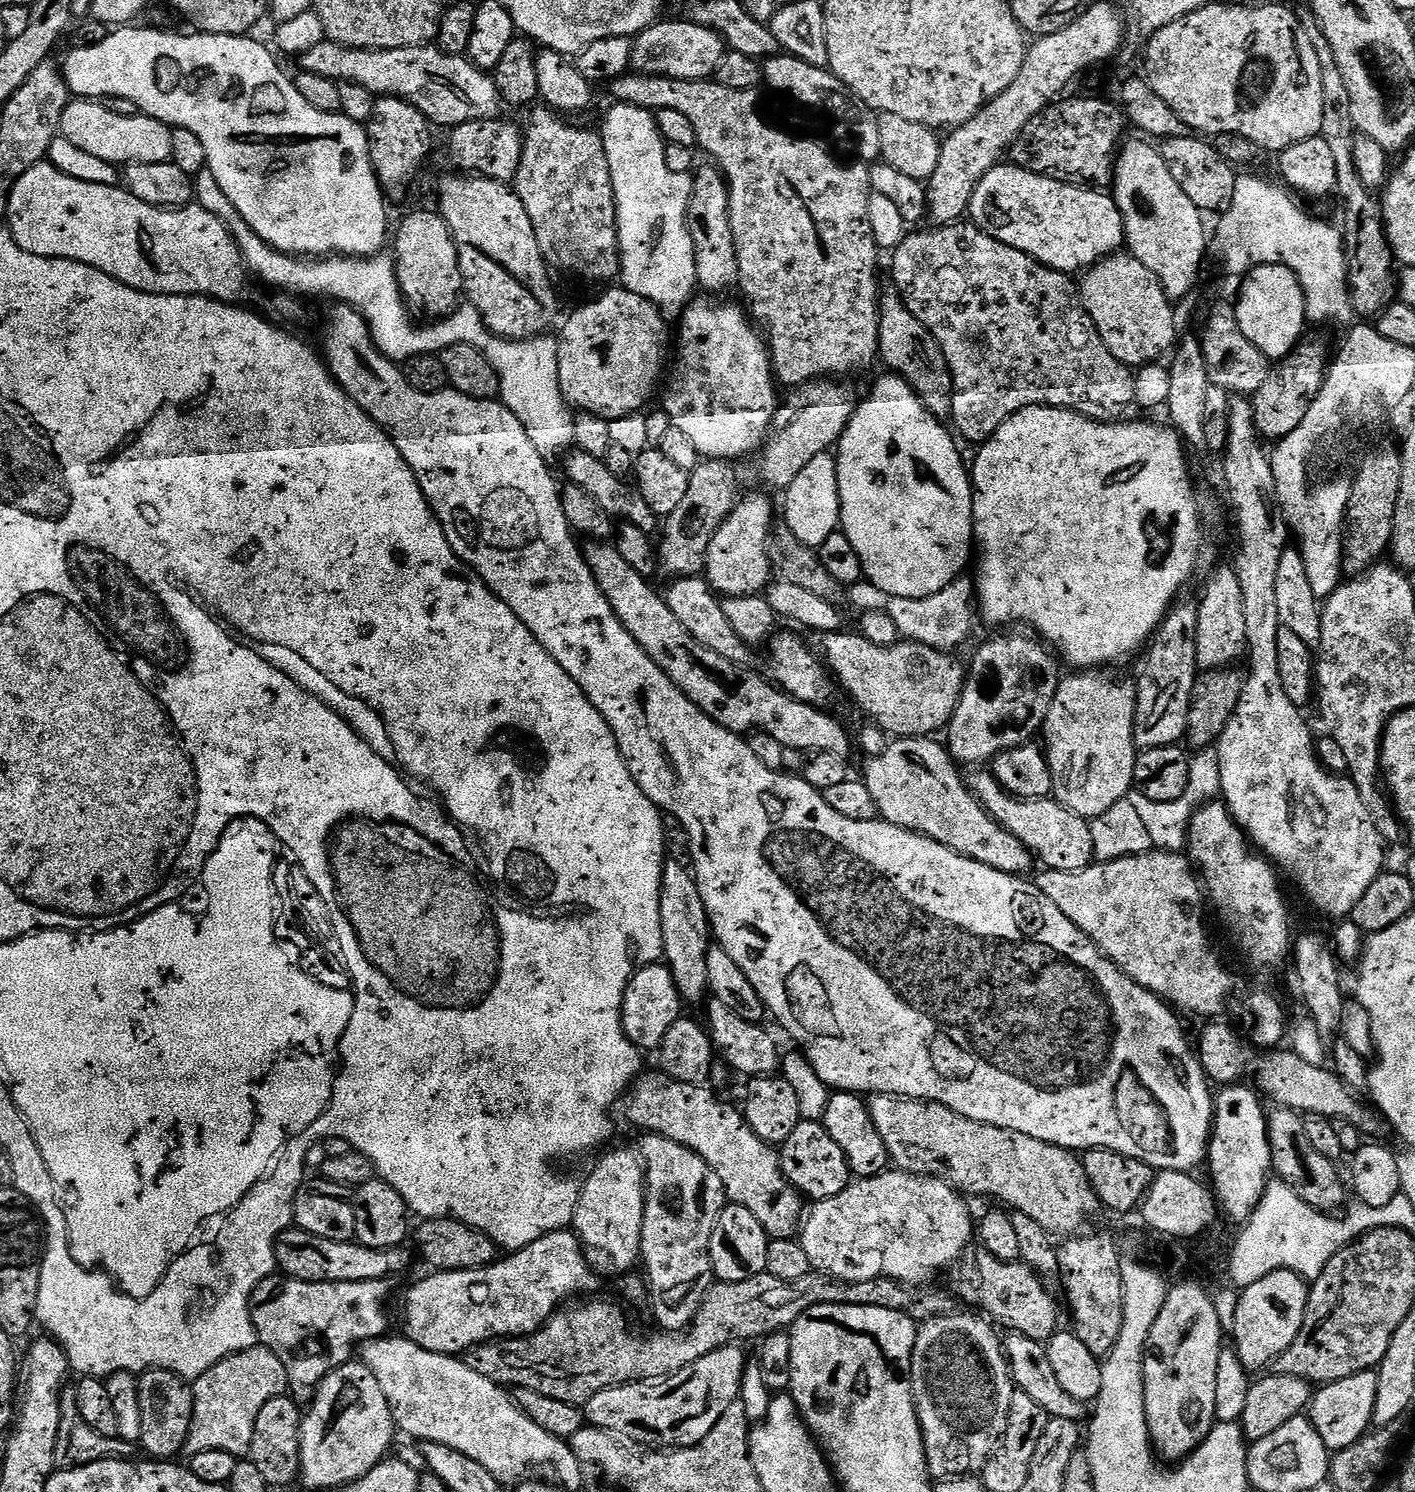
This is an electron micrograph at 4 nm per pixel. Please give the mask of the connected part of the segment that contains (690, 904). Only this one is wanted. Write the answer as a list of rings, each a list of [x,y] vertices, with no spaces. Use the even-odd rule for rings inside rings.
[[[674,859],[665,863],[660,887],[660,913],[664,939],[663,959],[674,974],[674,982],[681,997],[685,1001],[703,1001],[709,995],[710,973],[706,970],[706,960],[714,937],[708,923],[706,906],[702,902],[702,894],[698,894],[698,882],[693,869],[687,863]]]

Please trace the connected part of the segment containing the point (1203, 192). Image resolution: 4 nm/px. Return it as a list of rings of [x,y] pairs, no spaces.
[[[1185,134],[1172,136],[1169,140],[1163,141],[1159,149],[1166,167],[1170,169],[1170,175],[1174,177],[1174,182],[1182,186],[1186,198],[1190,198],[1190,202],[1194,202],[1194,206],[1198,206],[1201,213],[1221,214],[1227,211],[1234,199],[1238,172],[1233,165],[1224,161],[1222,154],[1218,154],[1215,143],[1196,134]]]

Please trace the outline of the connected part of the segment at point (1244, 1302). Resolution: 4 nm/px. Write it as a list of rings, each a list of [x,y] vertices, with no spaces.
[[[1283,1268],[1277,1272],[1266,1274],[1266,1278],[1258,1278],[1258,1282],[1254,1282],[1249,1288],[1243,1289],[1239,1295],[1240,1301],[1236,1304],[1236,1341],[1234,1341],[1238,1358],[1249,1370],[1264,1368],[1267,1364],[1269,1367],[1291,1346],[1294,1338],[1298,1338],[1298,1334],[1302,1330],[1308,1309],[1309,1281],[1296,1272]]]

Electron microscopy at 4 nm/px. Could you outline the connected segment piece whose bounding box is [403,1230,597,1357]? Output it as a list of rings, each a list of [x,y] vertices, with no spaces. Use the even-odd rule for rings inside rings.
[[[575,1231],[551,1232],[538,1238],[538,1242],[520,1248],[505,1257],[505,1260],[504,1257],[497,1259],[495,1264],[485,1268],[453,1272],[433,1271],[428,1274],[432,1276],[418,1281],[404,1296],[403,1335],[418,1346],[422,1346],[422,1350],[430,1350],[443,1356],[459,1357],[461,1354],[471,1352],[477,1344],[490,1344],[494,1340],[534,1334],[556,1315],[558,1311],[556,1303],[559,1300],[564,1300],[567,1296],[580,1296],[583,1292],[592,1292],[596,1288],[597,1273]]]

